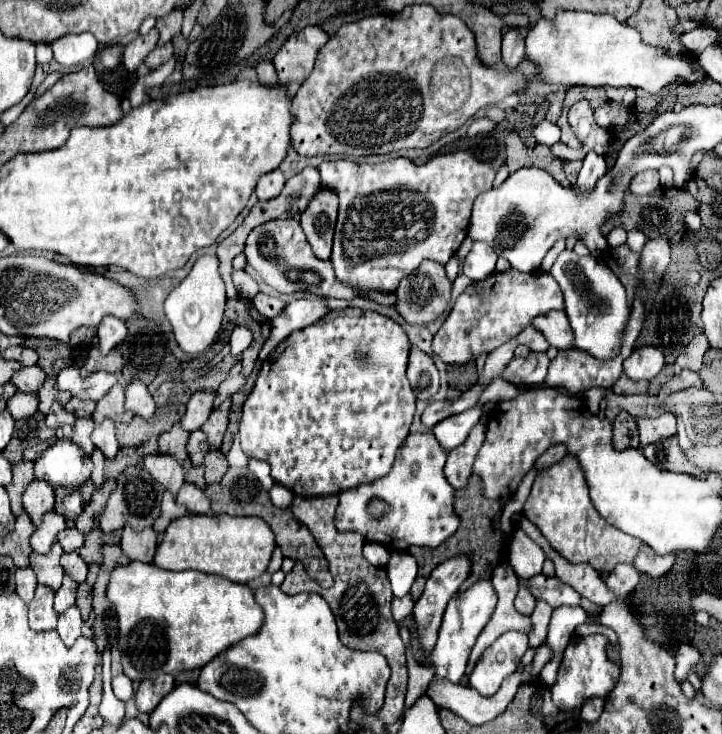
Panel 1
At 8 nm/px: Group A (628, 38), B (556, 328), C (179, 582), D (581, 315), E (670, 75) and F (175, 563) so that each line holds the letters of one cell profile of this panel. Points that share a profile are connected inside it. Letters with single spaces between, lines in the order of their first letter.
A E
B
C
D
F

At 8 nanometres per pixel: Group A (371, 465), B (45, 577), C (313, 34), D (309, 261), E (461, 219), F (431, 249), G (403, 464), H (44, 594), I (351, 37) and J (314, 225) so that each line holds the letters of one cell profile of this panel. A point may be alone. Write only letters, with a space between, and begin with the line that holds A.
A
B
C
D
E F
G
H
I
J

